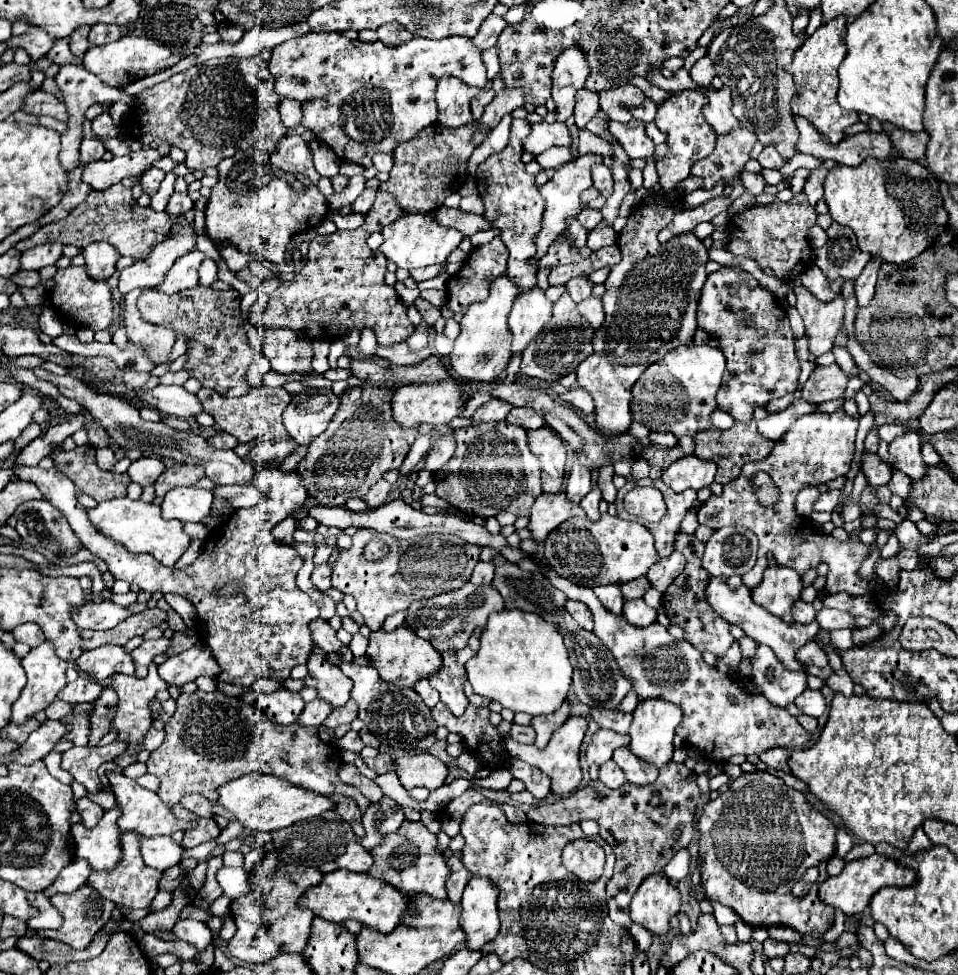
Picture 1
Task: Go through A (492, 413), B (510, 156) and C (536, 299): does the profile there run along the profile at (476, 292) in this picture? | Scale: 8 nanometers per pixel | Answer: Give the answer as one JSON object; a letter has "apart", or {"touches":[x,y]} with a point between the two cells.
{"A":"apart","B":{"touches":[507,251]},"C":"apart"}

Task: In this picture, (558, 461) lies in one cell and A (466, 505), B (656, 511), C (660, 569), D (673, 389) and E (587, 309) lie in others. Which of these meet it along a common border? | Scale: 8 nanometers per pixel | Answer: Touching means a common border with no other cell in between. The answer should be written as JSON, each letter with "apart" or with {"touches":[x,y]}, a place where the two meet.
{"A":{"touches":[536,460]},"B":"apart","C":"apart","D":"apart","E":"apart"}

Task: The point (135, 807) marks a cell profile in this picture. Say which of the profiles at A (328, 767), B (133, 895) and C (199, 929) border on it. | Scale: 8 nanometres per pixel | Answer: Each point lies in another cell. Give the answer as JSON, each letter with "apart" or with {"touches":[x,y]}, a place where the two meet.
{"A":{"touches":[163,801]},"B":{"touches":[133,831]},"C":"apart"}

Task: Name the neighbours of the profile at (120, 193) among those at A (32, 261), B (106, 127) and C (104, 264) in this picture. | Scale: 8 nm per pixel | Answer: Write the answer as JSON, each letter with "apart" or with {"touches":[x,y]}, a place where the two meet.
{"A":{"touches":[43,243]},"B":"apart","C":{"touches":[104,241]}}

